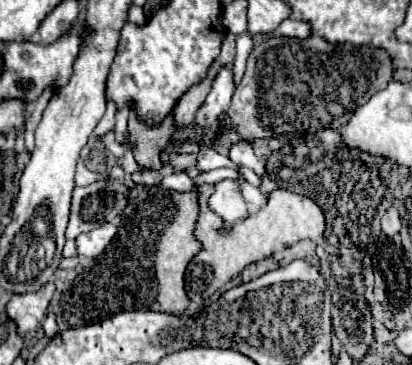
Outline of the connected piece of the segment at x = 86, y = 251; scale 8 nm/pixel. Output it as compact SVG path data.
M111 223L101 225L99 229L81 233L77 237L77 253L85 255L85 257L97 257L109 245L109 241L115 237L115 233L117 233L117 227Z

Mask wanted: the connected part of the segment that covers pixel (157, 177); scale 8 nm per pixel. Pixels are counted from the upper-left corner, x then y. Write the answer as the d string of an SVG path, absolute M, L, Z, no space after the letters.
M170 165L164 166L160 171L144 171L140 173L134 173L131 178L135 183L143 183L146 185L158 184L163 177L179 174L180 171L175 171L175 168Z

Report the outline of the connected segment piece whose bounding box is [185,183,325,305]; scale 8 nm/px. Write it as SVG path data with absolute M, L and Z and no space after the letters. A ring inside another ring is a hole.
M199 183L197 185L197 201L199 201L199 219L195 225L195 239L201 241L201 251L191 259L187 273L185 273L185 289L187 297L201 305L207 297L211 297L217 289L221 289L227 281L237 277L247 265L267 259L277 251L283 251L285 247L295 245L297 241L303 239L319 239L323 237L325 231L325 217L323 211L315 201L309 197L277 189L269 193L269 203L255 215L249 215L235 223L235 233L231 235L219 235L221 227L221 217L215 215L207 207L207 197L213 193L213 187L209 183ZM207 267L211 269L211 277L207 281Z

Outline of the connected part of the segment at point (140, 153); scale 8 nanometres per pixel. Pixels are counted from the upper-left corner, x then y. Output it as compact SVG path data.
M135 109L129 113L129 137L135 147L135 161L145 165L147 169L161 169L161 149L171 141L175 131L173 111L163 119L163 125L155 125L155 129L147 129L143 121L139 121L139 113Z

